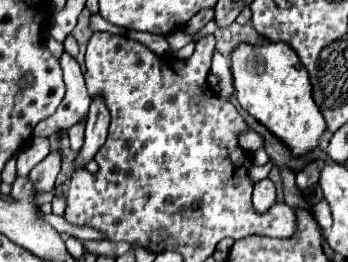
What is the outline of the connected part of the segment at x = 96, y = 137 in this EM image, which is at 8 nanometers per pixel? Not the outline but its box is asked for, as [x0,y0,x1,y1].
[76,96,110,168]

